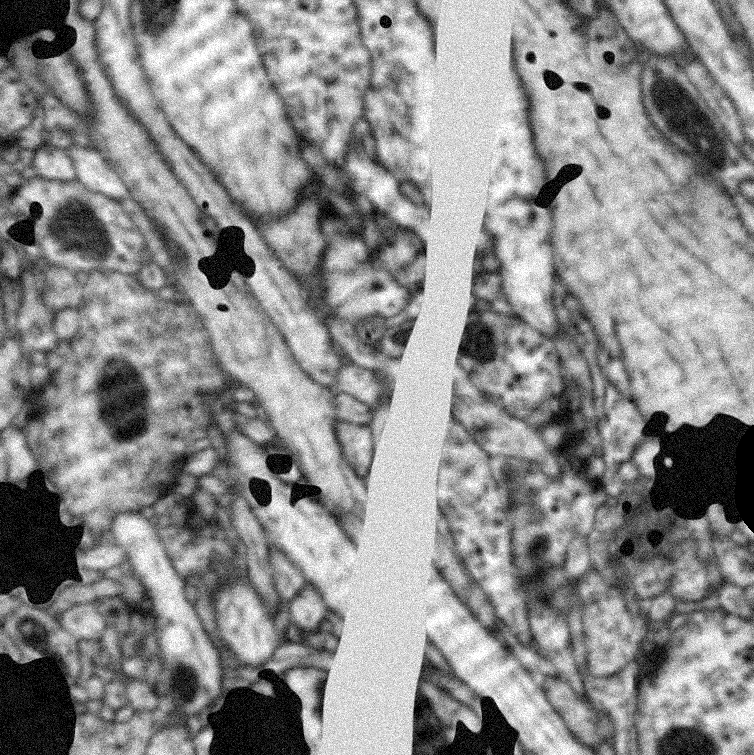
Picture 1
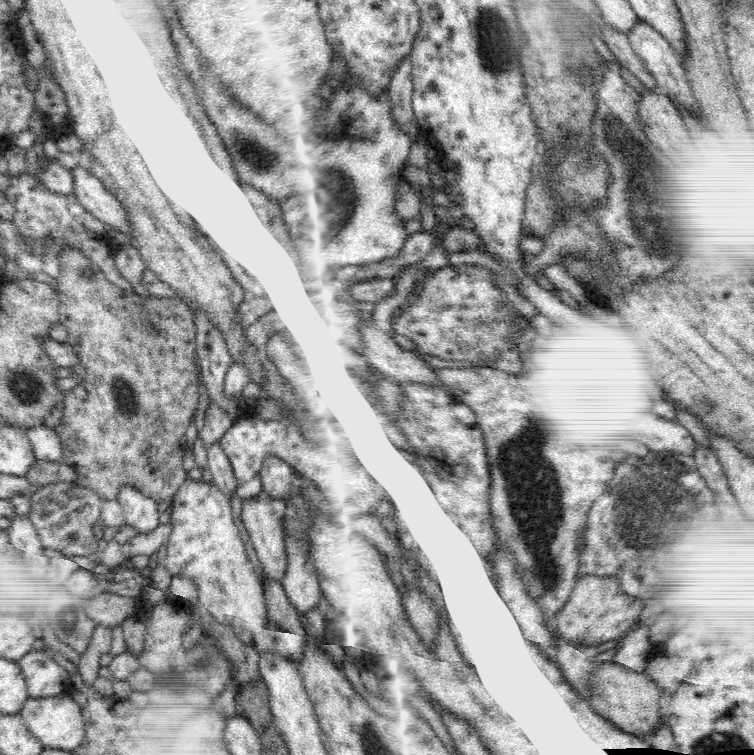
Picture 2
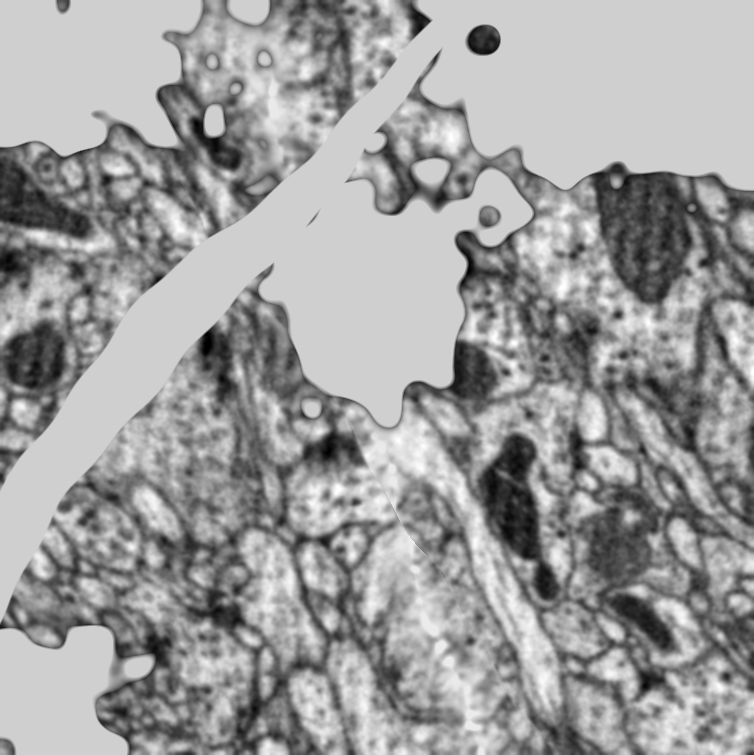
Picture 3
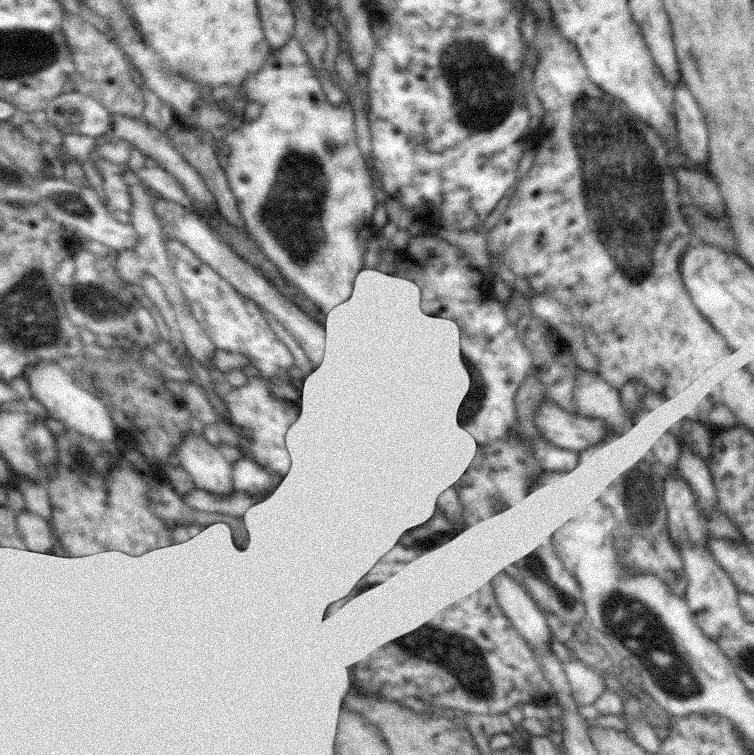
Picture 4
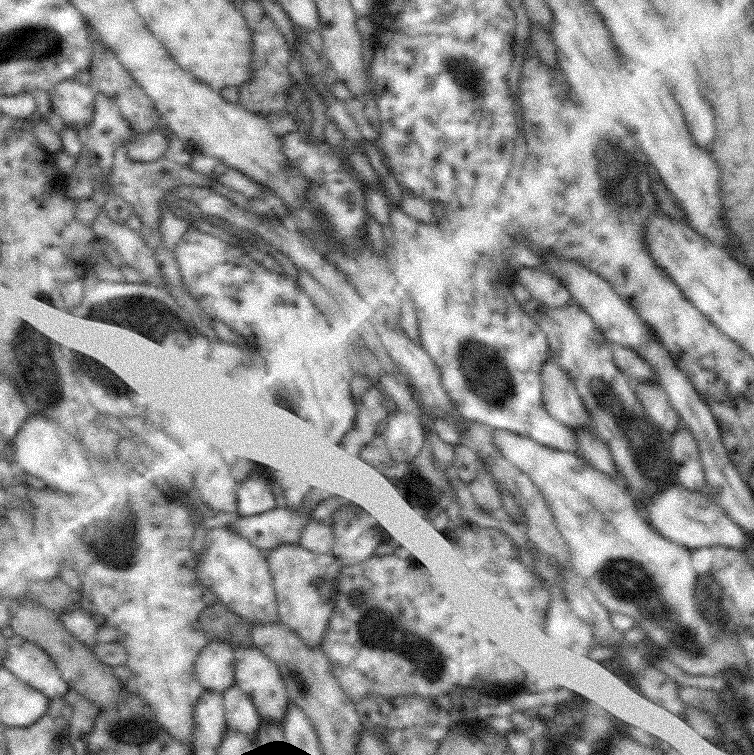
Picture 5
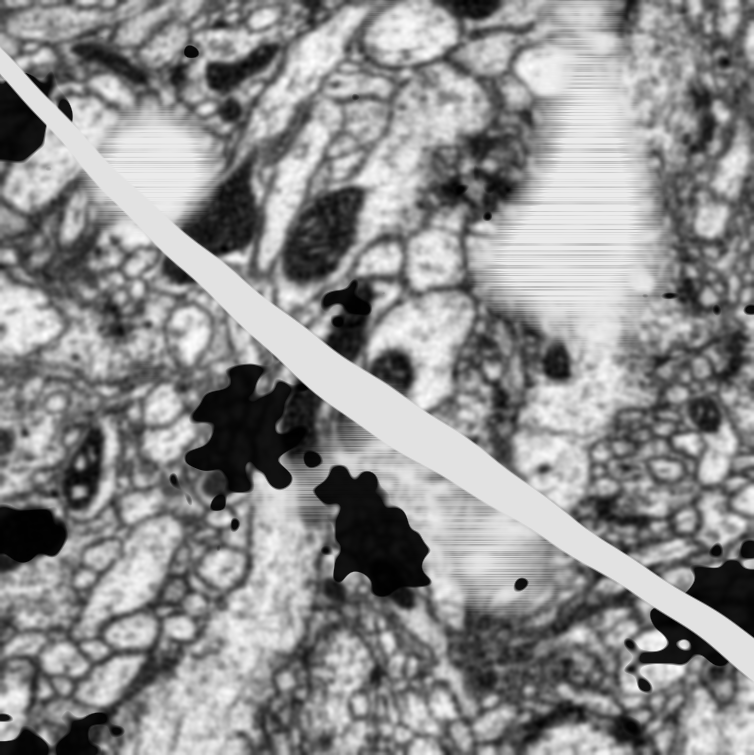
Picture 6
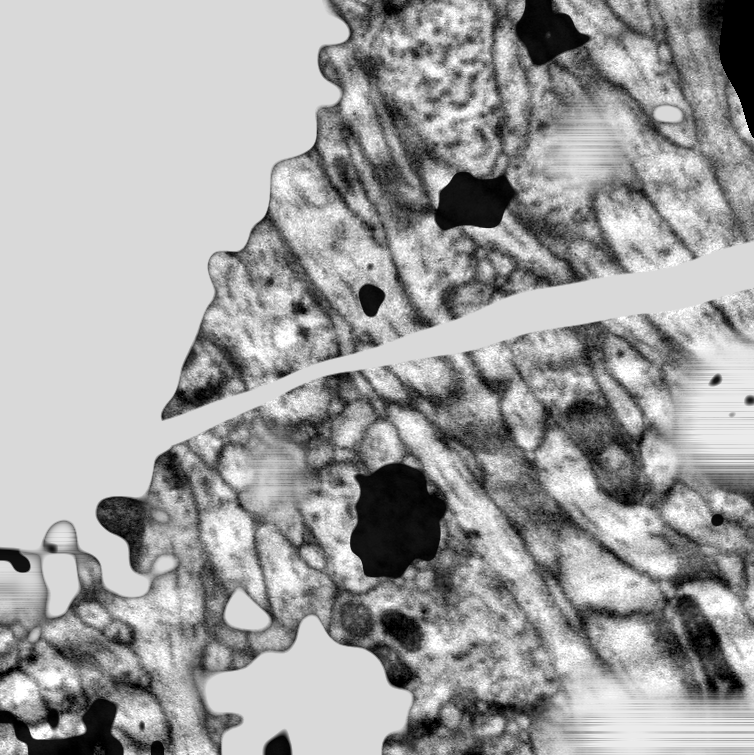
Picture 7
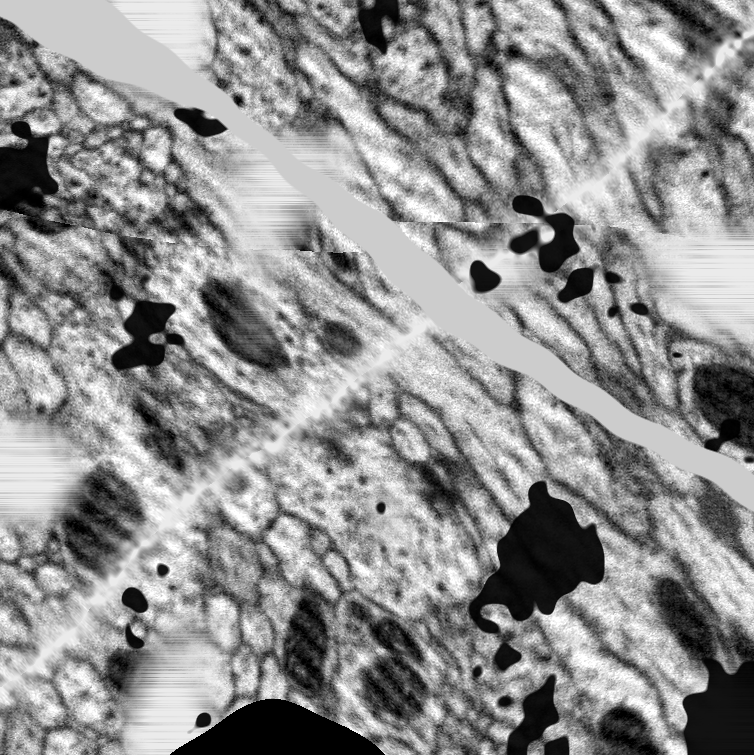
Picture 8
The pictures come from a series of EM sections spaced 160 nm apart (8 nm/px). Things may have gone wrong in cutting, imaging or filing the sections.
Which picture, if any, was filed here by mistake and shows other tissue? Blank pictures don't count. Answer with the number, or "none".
6

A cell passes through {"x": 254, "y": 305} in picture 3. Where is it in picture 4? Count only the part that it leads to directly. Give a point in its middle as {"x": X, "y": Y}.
{"x": 78, "y": 209}

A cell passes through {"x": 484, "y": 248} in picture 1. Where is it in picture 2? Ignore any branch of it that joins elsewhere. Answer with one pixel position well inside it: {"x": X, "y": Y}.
{"x": 400, "y": 90}

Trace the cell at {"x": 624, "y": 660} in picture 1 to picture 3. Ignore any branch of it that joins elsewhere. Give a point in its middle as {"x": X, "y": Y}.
{"x": 570, "y": 626}

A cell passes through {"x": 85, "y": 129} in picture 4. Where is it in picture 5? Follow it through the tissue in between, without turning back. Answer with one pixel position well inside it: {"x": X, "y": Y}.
{"x": 72, "y": 101}

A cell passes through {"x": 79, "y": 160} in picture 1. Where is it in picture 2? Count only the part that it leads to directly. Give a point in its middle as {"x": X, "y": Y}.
{"x": 93, "y": 195}

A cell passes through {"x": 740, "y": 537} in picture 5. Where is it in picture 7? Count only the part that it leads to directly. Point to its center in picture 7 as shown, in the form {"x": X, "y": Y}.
{"x": 639, "y": 536}

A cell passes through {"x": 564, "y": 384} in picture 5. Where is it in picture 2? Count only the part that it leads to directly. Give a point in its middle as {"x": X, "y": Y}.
{"x": 661, "y": 434}

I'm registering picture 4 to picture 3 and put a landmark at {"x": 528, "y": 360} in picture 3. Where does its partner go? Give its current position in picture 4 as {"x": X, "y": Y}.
{"x": 511, "y": 354}

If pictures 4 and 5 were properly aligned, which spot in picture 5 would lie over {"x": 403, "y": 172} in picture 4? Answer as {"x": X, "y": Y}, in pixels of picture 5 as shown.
{"x": 409, "y": 166}

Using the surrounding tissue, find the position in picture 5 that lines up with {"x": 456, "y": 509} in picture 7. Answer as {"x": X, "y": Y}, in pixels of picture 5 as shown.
{"x": 481, "y": 477}

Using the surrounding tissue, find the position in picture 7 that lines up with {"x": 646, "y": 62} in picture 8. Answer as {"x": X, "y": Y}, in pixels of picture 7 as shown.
{"x": 640, "y": 54}

